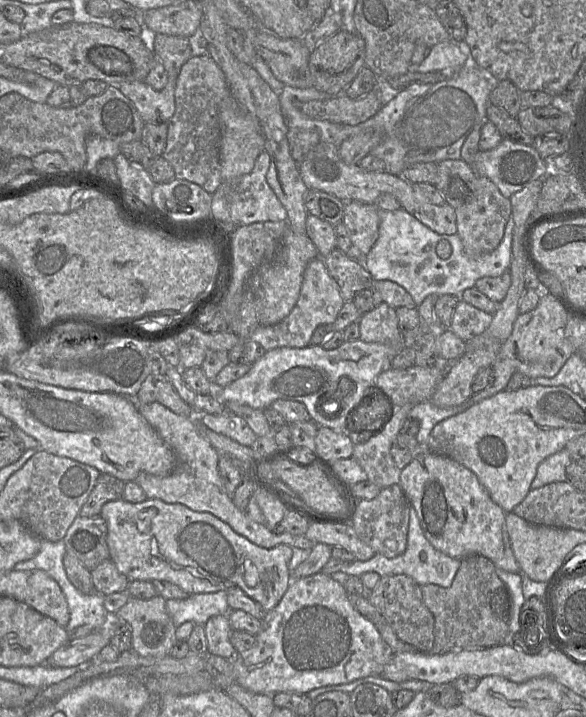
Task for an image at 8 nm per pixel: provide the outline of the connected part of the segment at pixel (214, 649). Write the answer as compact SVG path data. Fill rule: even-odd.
M227 614L213 616L203 626L208 653L226 659L233 659L236 655L236 650L230 641L230 634L233 629Z

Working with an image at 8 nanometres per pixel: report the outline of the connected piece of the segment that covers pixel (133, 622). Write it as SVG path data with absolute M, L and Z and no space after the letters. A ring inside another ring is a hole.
M159 595L149 600L129 598L111 617L128 624L132 634L131 650L142 657L169 656L177 642L177 627L166 610L166 600Z

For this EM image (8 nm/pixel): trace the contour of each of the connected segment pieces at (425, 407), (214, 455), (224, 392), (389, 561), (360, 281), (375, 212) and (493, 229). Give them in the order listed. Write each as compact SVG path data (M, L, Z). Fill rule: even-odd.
M470 398L462 405L450 408L437 407L431 403L431 401L425 401L414 405L408 417L420 421L420 430L415 436L419 444L421 446L426 446L429 434L436 424L465 411L470 406L472 406Z
M136 401L136 408L165 443L172 448L177 457L177 466L166 476L155 476L146 472L141 472L137 476L135 482L142 488L148 499L159 499L170 504L178 503L196 512L210 513L228 524L237 534L266 549L284 544L292 548L312 550L314 543L304 535L270 531L234 505L232 497L227 494L220 478L219 455L199 432L194 420L178 415L157 402L143 404Z
M360 339L345 341L333 350L325 350L321 345L274 348L254 362L244 376L223 388L217 388L216 398L220 403L238 401L261 410L279 399L298 401L305 405L312 421L319 427L327 427L349 436L351 430L348 428L348 421L351 412L364 394L372 389L376 377L391 368L391 361L399 351L399 348L391 348L382 343L367 343ZM345 380L352 381L350 393L347 393L343 384ZM338 398L341 398L338 401L341 407L335 415L326 416L324 412L327 410L327 403Z
M414 507L410 509L410 520L408 528L407 548L405 552L399 556L388 558L381 554L375 554L367 561L354 561L349 563L346 567L341 569L341 572L349 576L361 577L367 572L376 572L381 577L388 575L407 575L413 578L420 586L426 584L436 584L444 588L449 588L455 578L455 575L461 565L461 560L452 558L439 550L435 549L433 545L425 537L417 512Z
M336 248L323 261L345 301L373 286L374 279L361 260L349 258Z
M345 202L342 223L348 231L353 246L360 252L363 260L378 238L379 208L376 204Z
M478 175L474 181L472 200L455 209L457 234L465 253L469 257L480 257L494 251L503 238L511 213L510 199L503 196L491 180Z

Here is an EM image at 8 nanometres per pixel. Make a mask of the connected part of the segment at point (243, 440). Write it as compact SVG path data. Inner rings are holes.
M227 410L222 414L206 414L201 419L201 424L246 447L251 447L257 438L245 420Z

